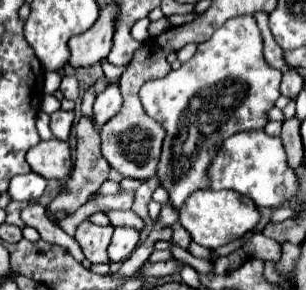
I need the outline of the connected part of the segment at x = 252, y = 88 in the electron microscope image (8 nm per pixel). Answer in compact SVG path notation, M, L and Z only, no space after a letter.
M233 17L223 27L219 27L209 41L203 41L197 47L197 53L187 63L183 63L181 69L171 71L169 75L165 75L165 79L147 81L141 87L139 95L145 111L167 131L157 177L161 185L169 191L169 203L175 209L181 209L181 205L193 191L207 189L209 183L205 181L205 169L209 167L209 157L217 153L217 145L221 145L225 137L231 137L239 131L263 129L267 125L267 111L279 99L279 85L283 73L267 65L261 49L263 39L255 17Z

